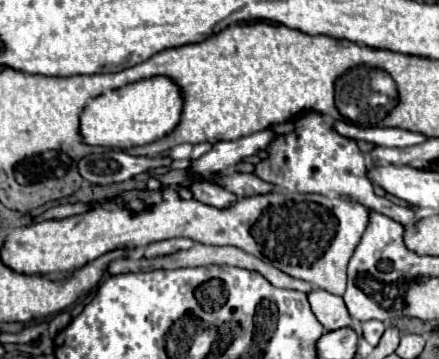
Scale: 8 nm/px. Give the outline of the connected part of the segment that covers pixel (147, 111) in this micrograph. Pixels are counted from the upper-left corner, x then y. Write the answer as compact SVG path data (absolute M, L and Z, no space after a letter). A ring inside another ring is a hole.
M156 76L150 80L128 84L106 96L90 100L84 106L80 132L84 136L84 142L92 146L122 148L122 150L132 146L144 146L170 134L180 122L180 112L182 112L180 88L170 78Z

